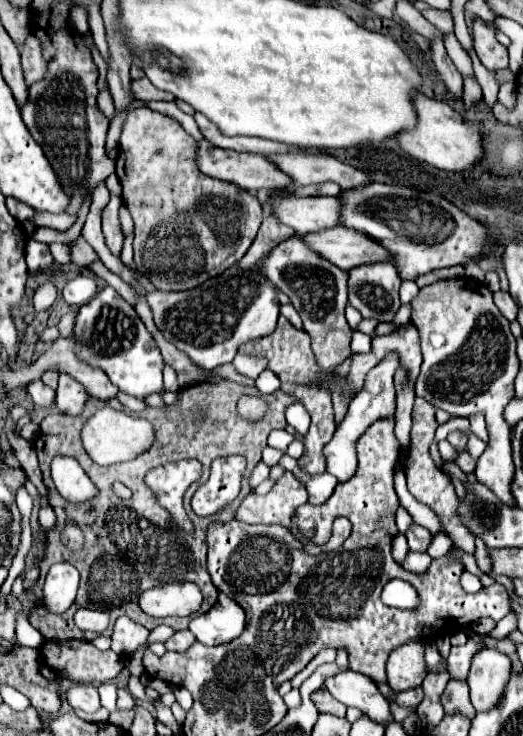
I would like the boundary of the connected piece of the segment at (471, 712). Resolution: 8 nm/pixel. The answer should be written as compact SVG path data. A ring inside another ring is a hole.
M450 680L448 686L446 686L446 690L442 692L440 700L442 700L442 706L444 706L444 712L446 712L446 714L460 712L462 716L474 720L476 710L474 710L472 704L470 704L468 684L466 684L464 680Z

